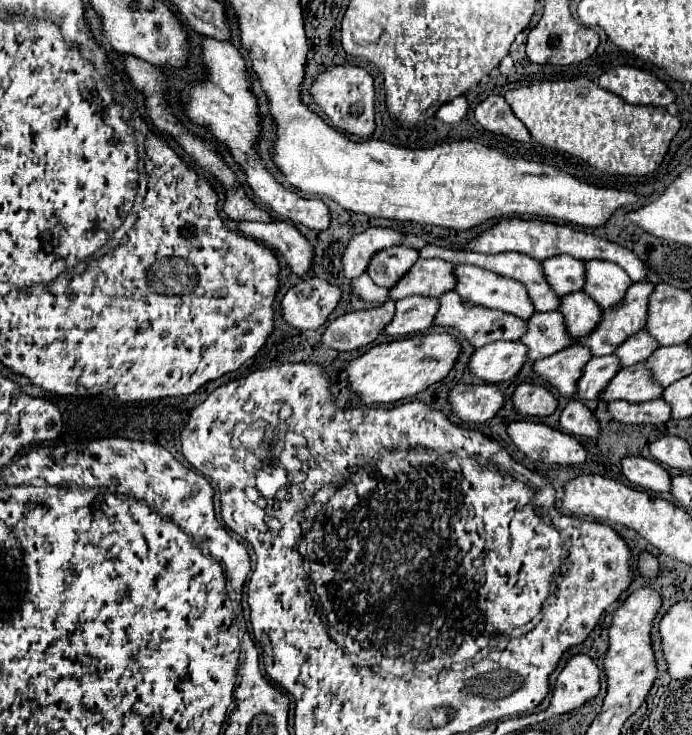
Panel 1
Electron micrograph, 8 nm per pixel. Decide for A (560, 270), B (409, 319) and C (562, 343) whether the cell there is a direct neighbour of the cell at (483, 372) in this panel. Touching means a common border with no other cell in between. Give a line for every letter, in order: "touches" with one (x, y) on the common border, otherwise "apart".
A: apart
B: apart
C: touches (527, 348)

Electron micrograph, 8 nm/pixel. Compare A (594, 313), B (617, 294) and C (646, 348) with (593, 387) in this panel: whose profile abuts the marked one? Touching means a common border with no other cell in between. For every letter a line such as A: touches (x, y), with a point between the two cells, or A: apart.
A: apart
B: apart
C: touches (618, 358)

